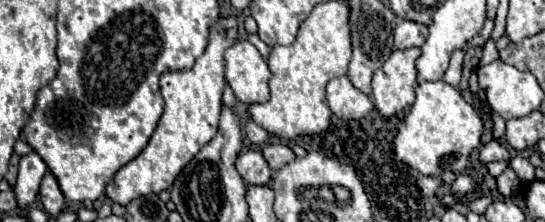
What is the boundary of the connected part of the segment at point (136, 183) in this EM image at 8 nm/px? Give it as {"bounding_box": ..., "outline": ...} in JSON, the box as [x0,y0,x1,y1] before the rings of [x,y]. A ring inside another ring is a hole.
{"bounding_box":[106,16,238,206],"outline":[[[232,16],[220,18],[210,28],[210,42],[206,52],[196,60],[194,68],[188,72],[170,72],[160,78],[160,90],[164,98],[164,114],[146,144],[146,148],[132,162],[124,164],[106,186],[106,196],[120,206],[130,204],[136,196],[158,194],[168,190],[180,170],[200,152],[212,136],[216,136],[220,108],[222,108],[222,92],[224,92],[224,52],[230,48],[238,36],[236,20]]]}

